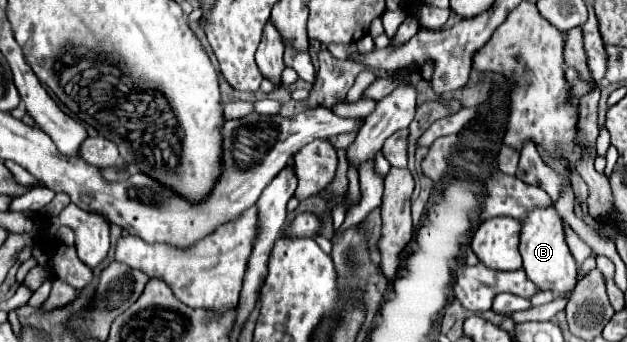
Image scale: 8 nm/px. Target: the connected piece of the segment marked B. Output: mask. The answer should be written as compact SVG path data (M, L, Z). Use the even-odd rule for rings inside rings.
M555 207L535 209L529 213L529 217L523 221L523 227L521 227L519 251L523 257L523 269L527 277L537 285L539 291L553 291L553 293L565 293L565 295L573 293L577 285L577 263L565 243L563 223Z

